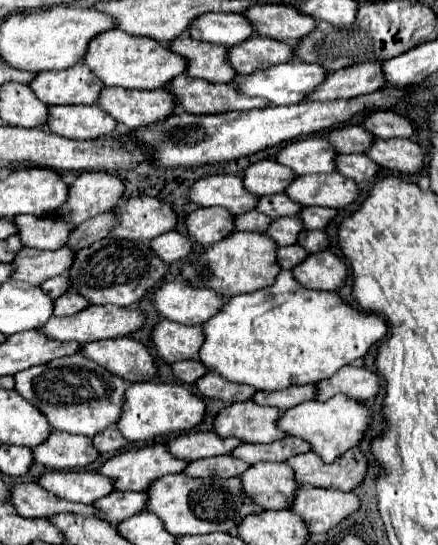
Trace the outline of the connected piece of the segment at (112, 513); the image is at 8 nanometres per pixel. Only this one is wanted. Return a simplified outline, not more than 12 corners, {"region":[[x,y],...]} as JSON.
{"region":[[113,490],[93,506],[111,524],[141,512],[147,494]]}

